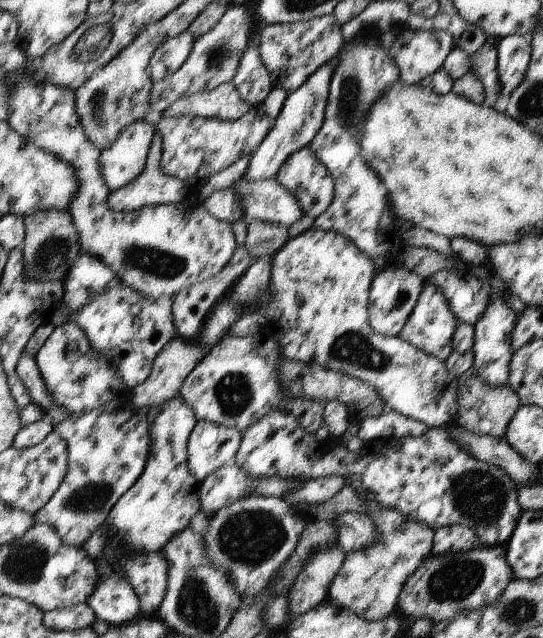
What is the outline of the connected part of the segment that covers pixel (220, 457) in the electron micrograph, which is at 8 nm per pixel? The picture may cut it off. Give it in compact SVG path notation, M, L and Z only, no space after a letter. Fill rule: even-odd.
M197 421L187 446L189 471L201 482L231 461L240 448L242 433L234 427Z

